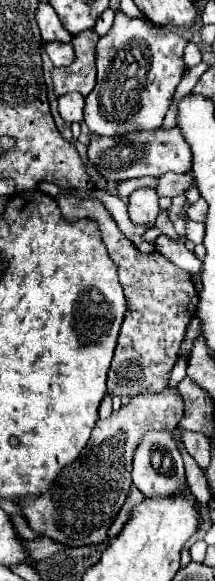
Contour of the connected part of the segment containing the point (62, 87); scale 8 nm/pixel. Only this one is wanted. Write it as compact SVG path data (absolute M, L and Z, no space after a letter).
M83 30L73 36L75 62L67 68L53 68L53 92L57 96L79 92L87 96L95 86L95 46L99 34L95 30Z

